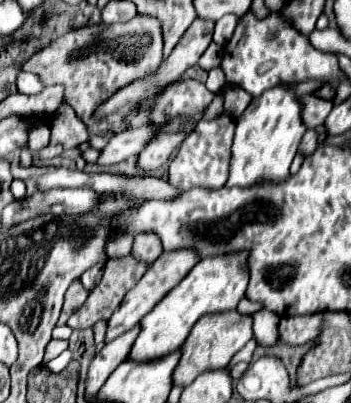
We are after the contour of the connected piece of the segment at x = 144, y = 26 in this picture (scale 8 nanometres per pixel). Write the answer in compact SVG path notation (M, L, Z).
M135 17L135 33L115 29L111 31L107 25L91 25L71 31L55 41L51 41L45 49L31 57L23 65L23 71L37 73L45 85L63 83L65 85L65 101L75 109L77 117L87 125L91 133L105 133L105 131L121 131L123 117L131 107L121 109L103 119L95 119L93 111L105 99L109 99L119 87L143 77L145 73L157 69L163 59L163 27L155 17Z

